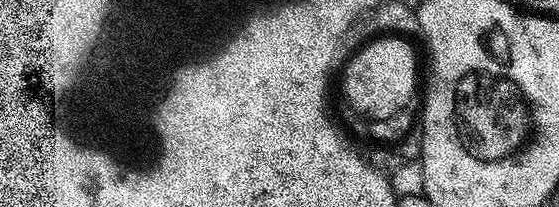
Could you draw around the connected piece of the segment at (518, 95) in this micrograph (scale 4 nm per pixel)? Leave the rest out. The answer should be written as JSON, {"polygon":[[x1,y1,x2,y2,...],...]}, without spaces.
{"polygon":[[467,68,467,72,459,72,455,76,455,84,451,84,451,128,455,128,455,140,459,140,459,152,463,156,471,156,475,164,519,164,523,156,531,156,531,148,539,148,539,100,515,80,515,76,507,76,507,72,495,72,495,68]]}

